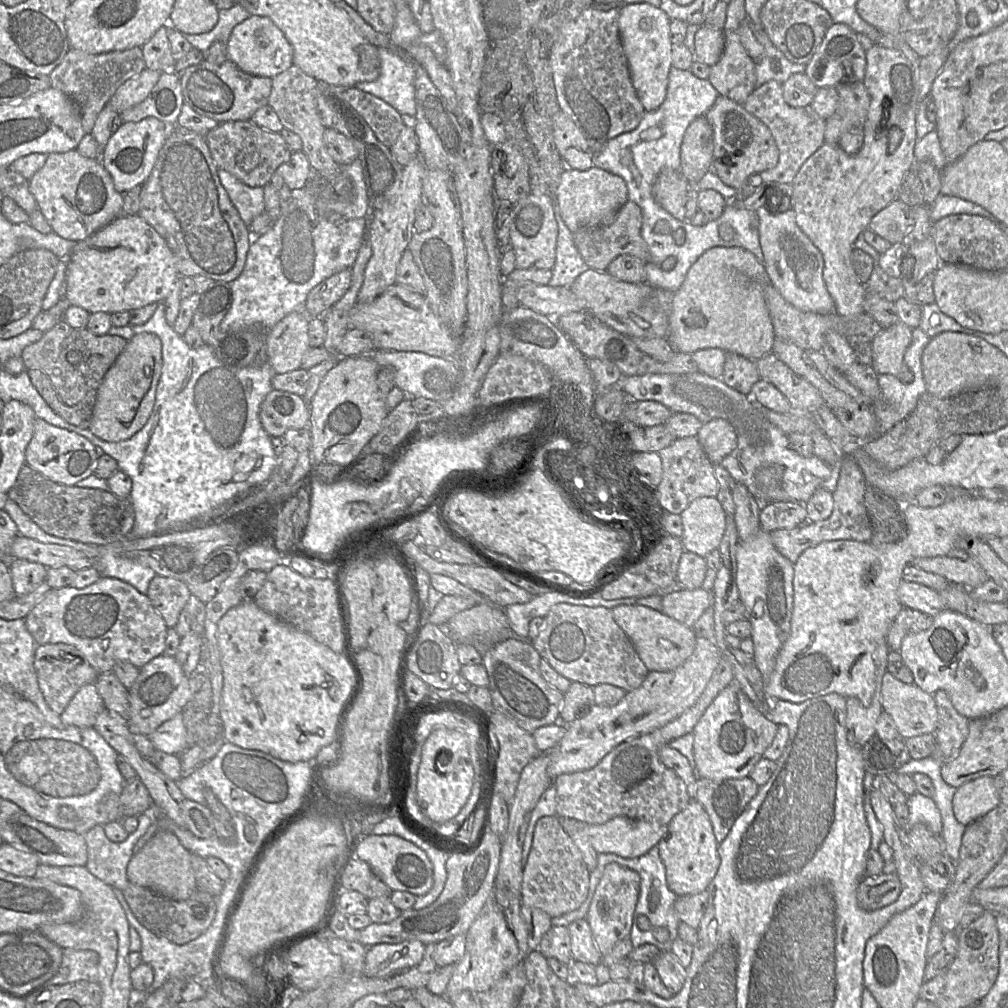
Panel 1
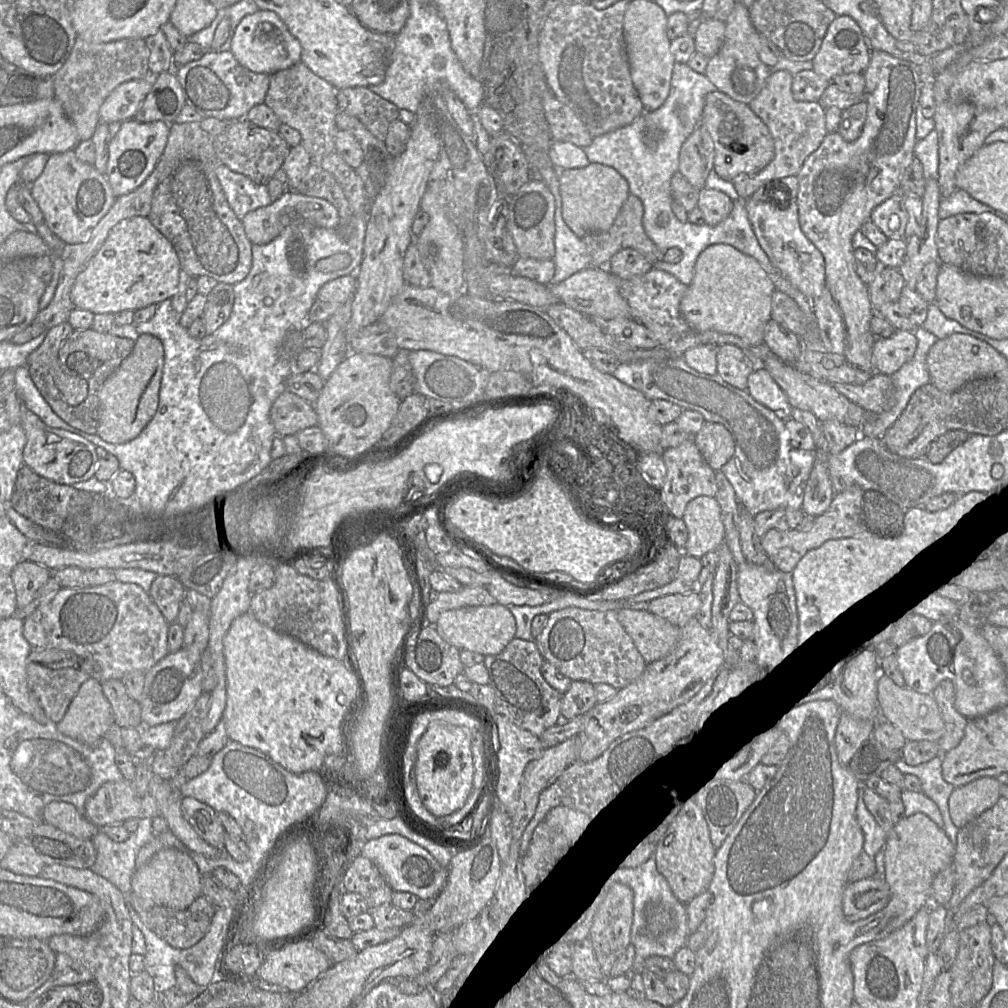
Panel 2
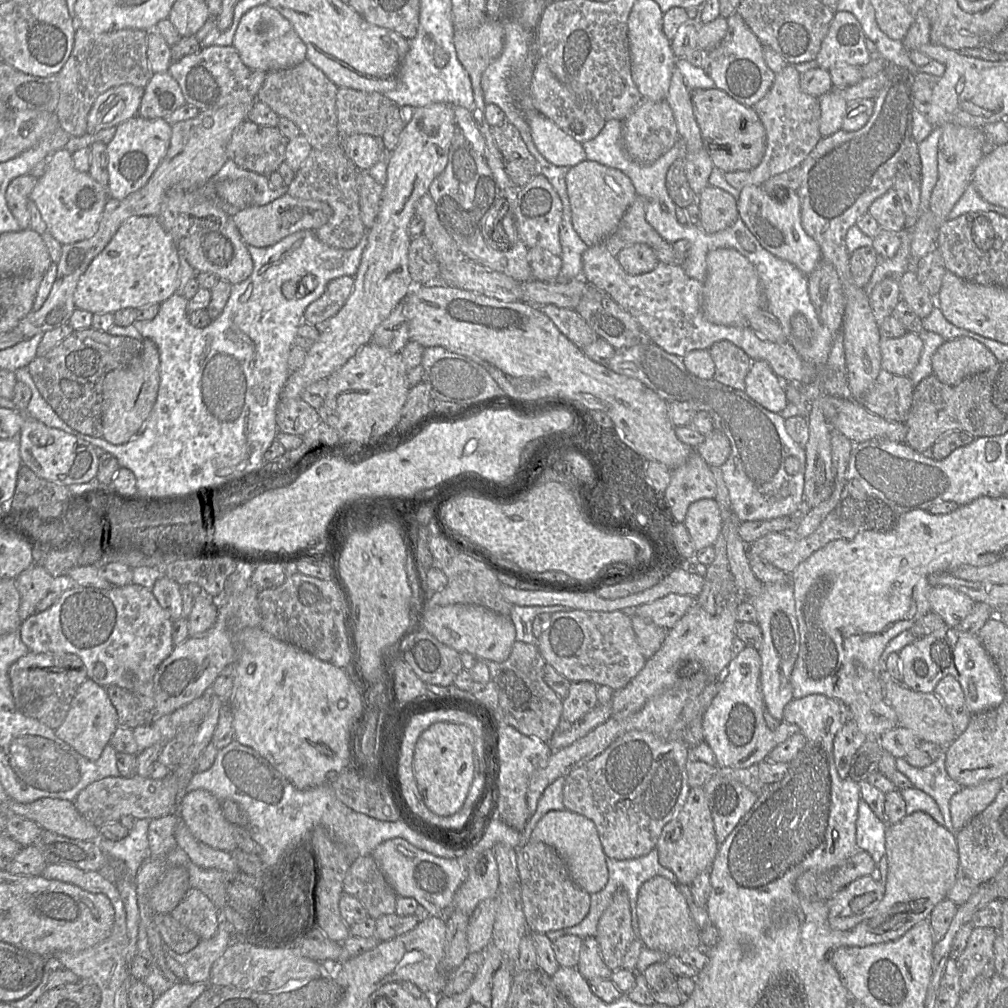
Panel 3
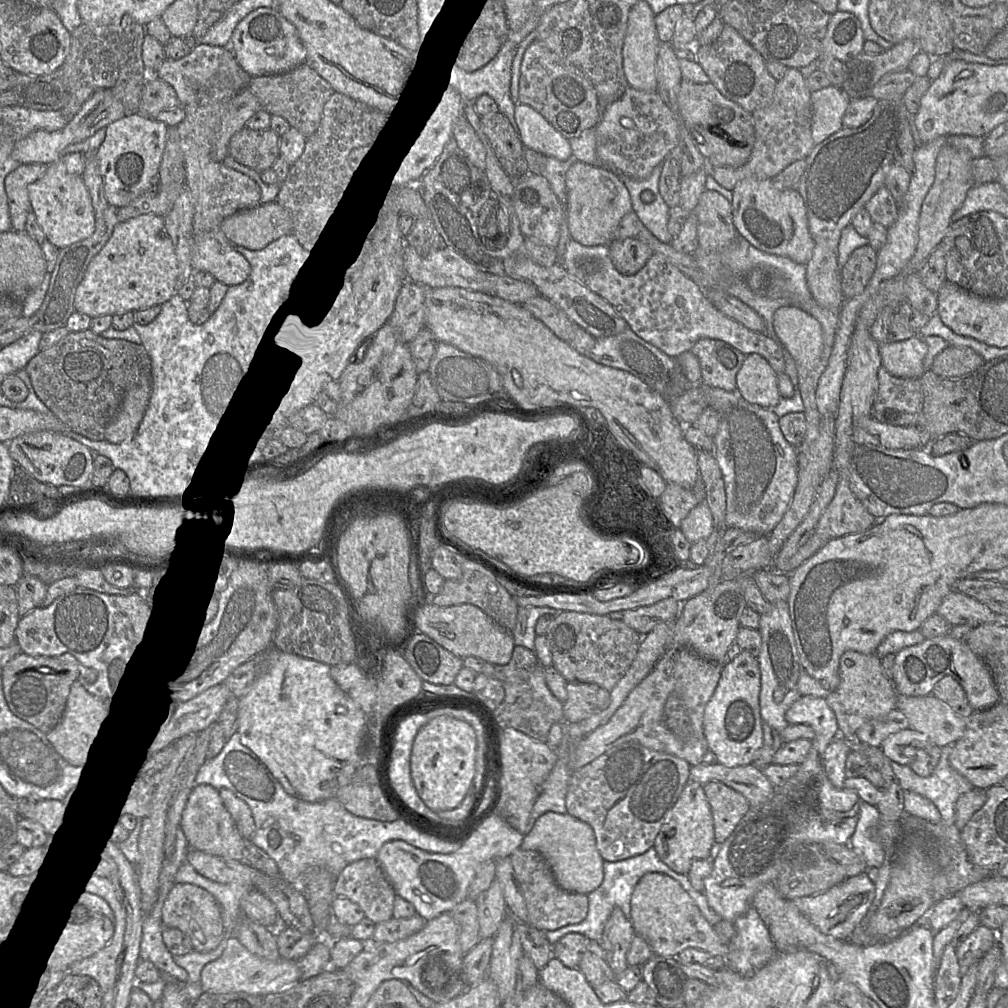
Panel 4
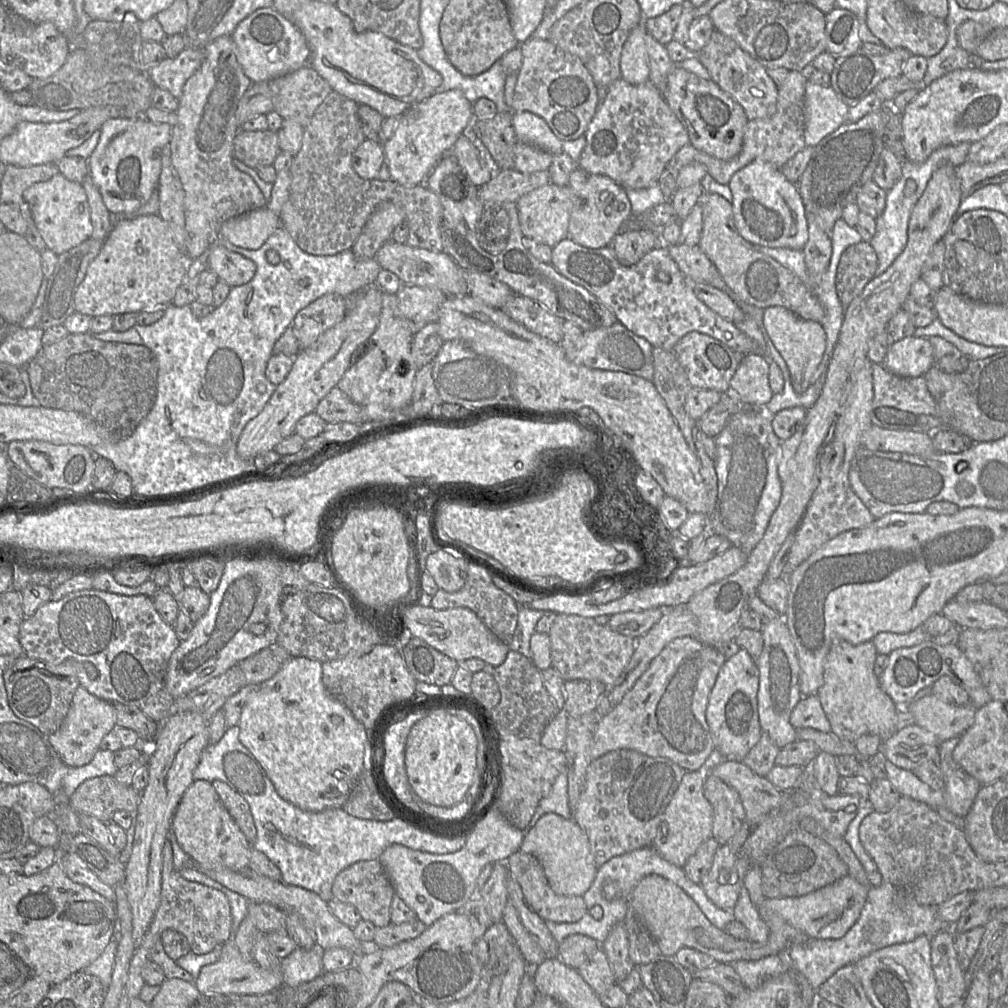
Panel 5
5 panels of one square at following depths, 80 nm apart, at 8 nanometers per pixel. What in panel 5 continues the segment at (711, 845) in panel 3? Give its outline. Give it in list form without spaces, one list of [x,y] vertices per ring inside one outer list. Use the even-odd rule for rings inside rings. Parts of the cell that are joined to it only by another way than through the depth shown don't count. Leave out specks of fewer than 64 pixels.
[[[703,770],[686,772],[657,827],[653,847],[666,861],[680,868],[704,841],[713,837],[713,808],[704,796],[707,775]]]

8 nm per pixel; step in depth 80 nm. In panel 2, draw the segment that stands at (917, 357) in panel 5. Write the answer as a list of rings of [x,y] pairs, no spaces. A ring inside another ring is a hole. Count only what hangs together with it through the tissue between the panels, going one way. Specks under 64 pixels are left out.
[[[895,330],[888,338],[876,339],[872,348],[874,372],[891,376],[914,356],[916,348],[912,331]]]

